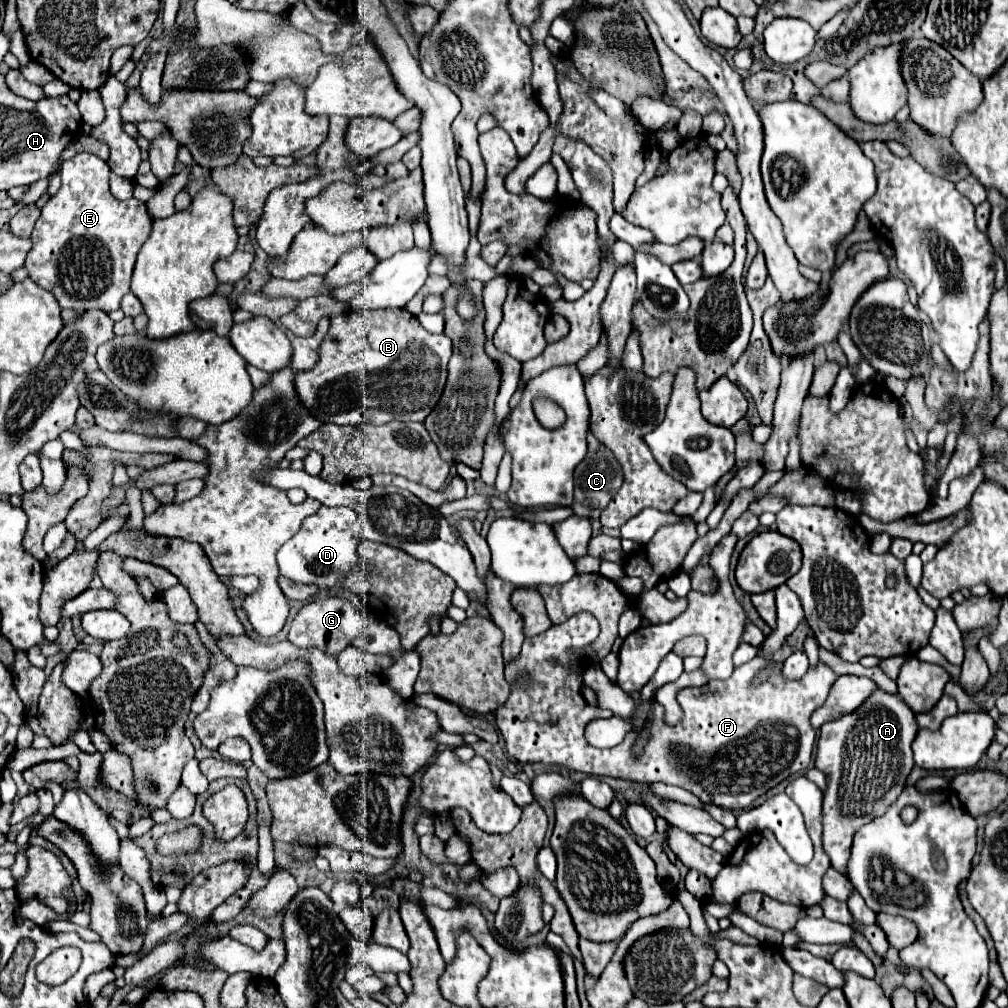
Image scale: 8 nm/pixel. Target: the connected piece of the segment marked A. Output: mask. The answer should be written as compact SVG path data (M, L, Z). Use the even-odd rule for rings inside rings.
M886 692L872 694L856 712L820 728L814 766L822 770L828 780L828 790L824 790L822 800L822 842L832 860L832 868L840 874L848 876L844 864L848 864L856 830L876 816L884 816L904 790L906 778L914 766L910 744L916 732L918 726L912 710L904 700Z

